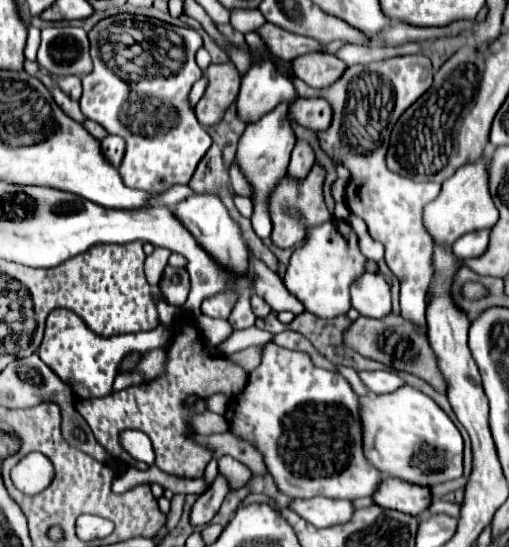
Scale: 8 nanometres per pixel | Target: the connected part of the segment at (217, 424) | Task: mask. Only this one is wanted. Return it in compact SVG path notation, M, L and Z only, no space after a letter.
M205 412L203 416L195 418L193 420L195 426L199 426L199 432L203 434L213 434L213 432L227 432L229 430L229 424L223 416L219 414L213 414L213 412Z

